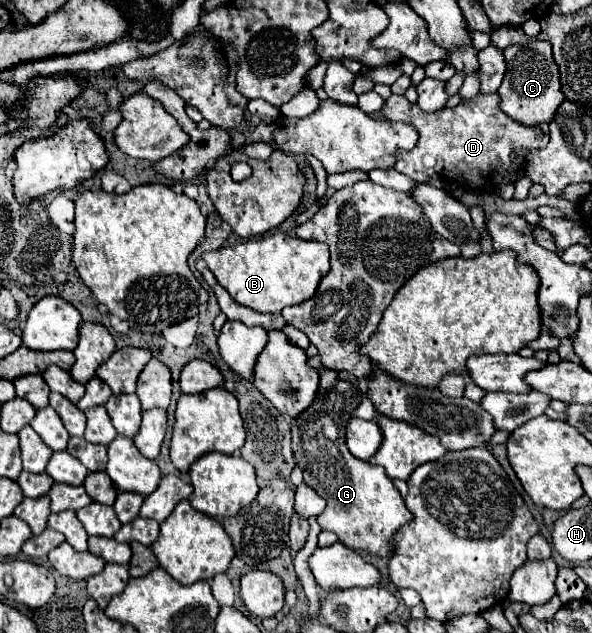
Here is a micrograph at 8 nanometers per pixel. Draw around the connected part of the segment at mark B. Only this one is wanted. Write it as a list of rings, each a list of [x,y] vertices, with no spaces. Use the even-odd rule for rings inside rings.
[[[284,232],[212,250],[202,254],[202,258],[208,264],[208,270],[216,276],[218,284],[226,288],[238,304],[256,312],[282,312],[286,306],[310,300],[324,274],[330,270],[326,244],[306,242]]]

